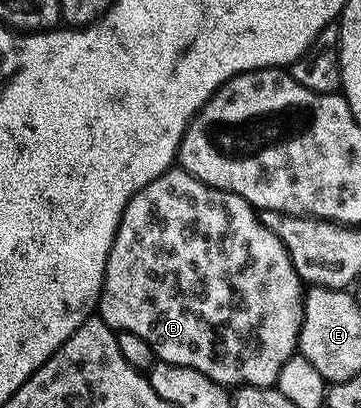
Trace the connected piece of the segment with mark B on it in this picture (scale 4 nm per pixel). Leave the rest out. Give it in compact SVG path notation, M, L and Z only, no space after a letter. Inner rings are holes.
M173 168L167 170L162 176L150 180L150 184L143 186L126 204L124 215L118 224L106 260L104 283L98 303L98 317L112 330L117 332L125 330L134 332L134 336L142 336L142 340L146 340L146 344L150 344L150 348L154 348L159 361L194 368L198 372L210 376L210 380L220 383L225 388L275 387L278 372L282 372L282 364L286 364L286 360L290 360L290 356L297 353L298 350L300 325L304 320L305 293L305 283L300 281L300 276L294 268L282 240L278 240L278 236L274 236L274 232L270 232L270 228L266 228L266 224L261 220L255 206L252 206L242 196L208 186L206 183L198 181L193 174Z

